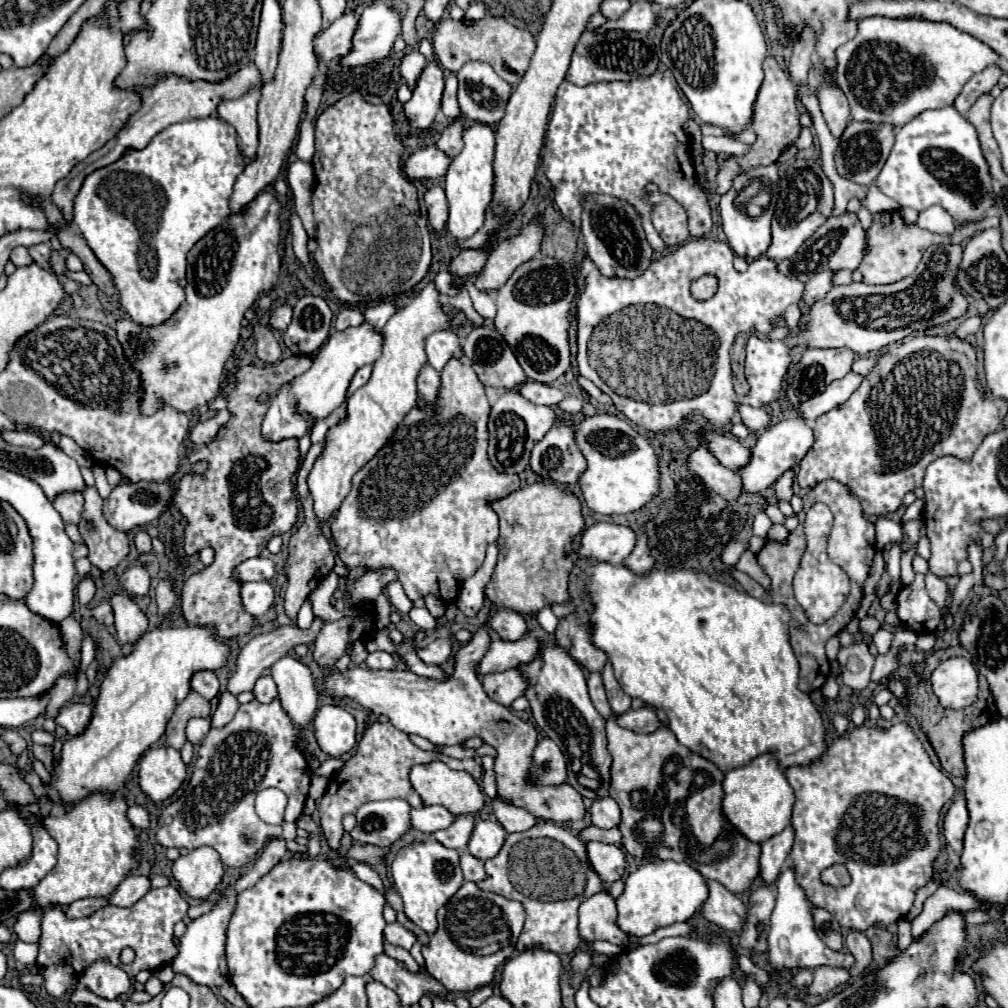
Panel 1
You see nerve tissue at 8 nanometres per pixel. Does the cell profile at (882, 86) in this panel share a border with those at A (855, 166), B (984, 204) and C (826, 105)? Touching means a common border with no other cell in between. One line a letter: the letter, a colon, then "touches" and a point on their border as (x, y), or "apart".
A: touches (875, 122)
B: touches (922, 112)
C: touches (843, 94)

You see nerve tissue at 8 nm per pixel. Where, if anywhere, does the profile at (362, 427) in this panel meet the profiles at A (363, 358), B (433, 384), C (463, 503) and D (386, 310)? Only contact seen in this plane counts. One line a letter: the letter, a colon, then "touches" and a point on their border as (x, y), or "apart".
A: touches (381, 347)
B: touches (416, 383)
C: touches (375, 455)
D: touches (389, 318)

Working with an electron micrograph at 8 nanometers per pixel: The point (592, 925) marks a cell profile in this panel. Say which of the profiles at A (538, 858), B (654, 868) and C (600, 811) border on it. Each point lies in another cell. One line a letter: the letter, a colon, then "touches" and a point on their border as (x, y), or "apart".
A: touches (579, 907)
B: touches (618, 924)
C: apart

